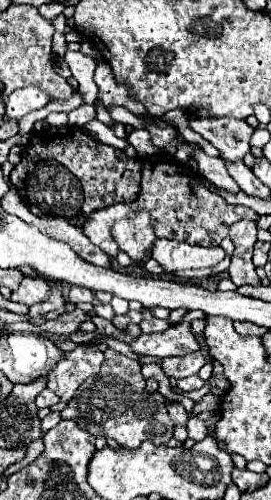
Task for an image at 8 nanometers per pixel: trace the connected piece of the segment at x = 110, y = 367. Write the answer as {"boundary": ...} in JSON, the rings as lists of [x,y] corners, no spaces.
{"boundary":[[[116,350],[104,352],[100,372],[82,382],[74,398],[62,410],[62,418],[70,418],[90,434],[114,440],[124,448],[138,448],[146,440],[162,446],[174,436],[174,422],[170,422],[166,398],[160,392],[146,392],[146,380],[140,372],[140,362],[126,358]]]}

